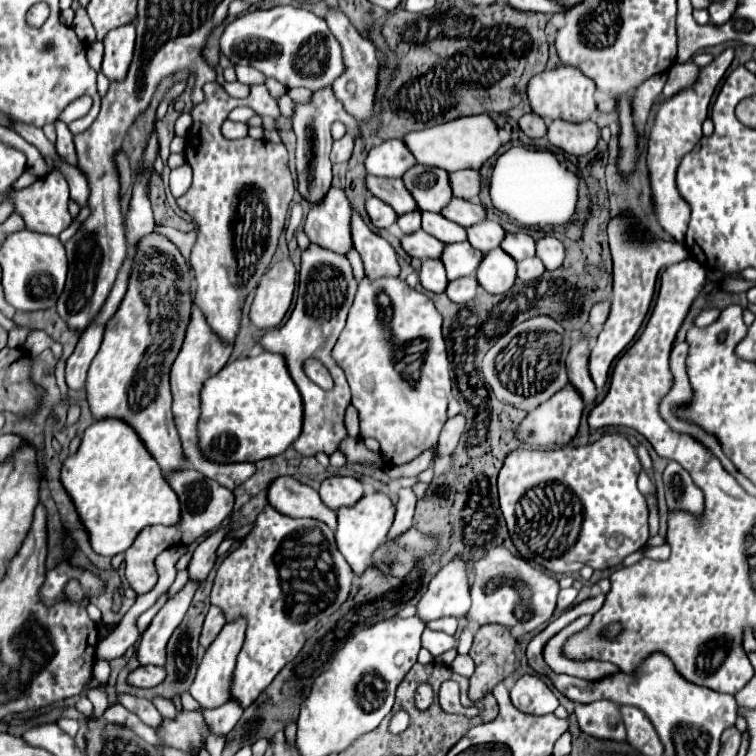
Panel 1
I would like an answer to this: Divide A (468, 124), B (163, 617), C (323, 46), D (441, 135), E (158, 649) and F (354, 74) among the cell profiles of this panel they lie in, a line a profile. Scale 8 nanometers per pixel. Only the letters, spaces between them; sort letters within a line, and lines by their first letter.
A D
B E
C
F

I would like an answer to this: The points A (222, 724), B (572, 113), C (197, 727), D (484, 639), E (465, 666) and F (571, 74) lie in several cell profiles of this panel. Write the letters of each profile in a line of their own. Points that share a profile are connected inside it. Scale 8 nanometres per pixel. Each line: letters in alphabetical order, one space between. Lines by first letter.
A
B F
C
D
E

